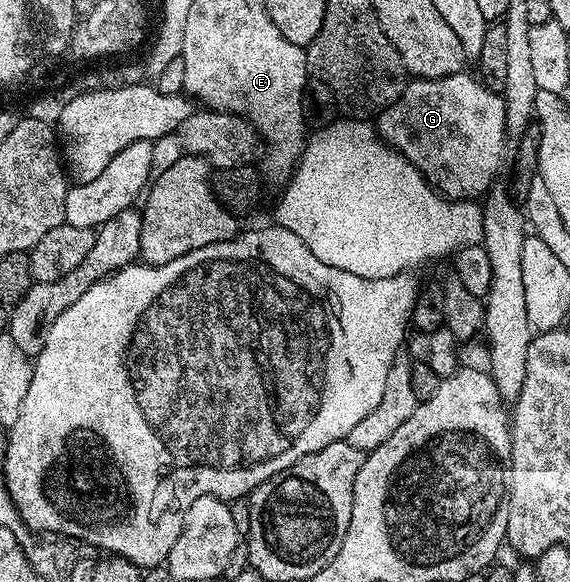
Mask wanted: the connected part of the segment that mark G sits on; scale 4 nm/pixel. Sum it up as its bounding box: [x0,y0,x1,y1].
[378,73,510,201]

